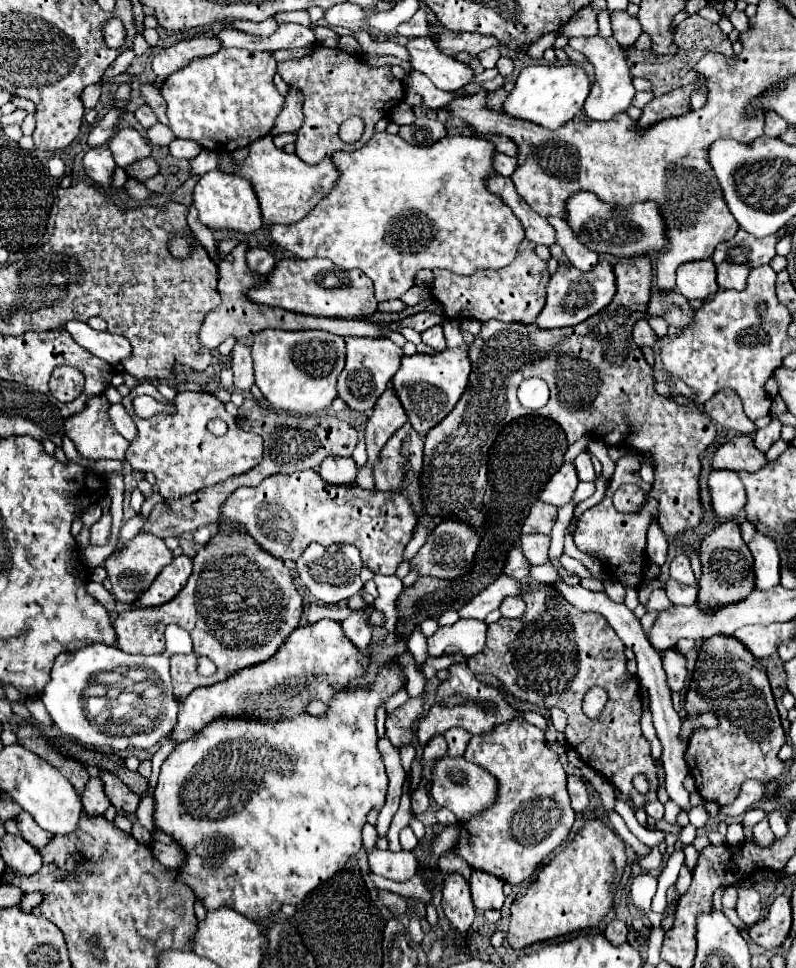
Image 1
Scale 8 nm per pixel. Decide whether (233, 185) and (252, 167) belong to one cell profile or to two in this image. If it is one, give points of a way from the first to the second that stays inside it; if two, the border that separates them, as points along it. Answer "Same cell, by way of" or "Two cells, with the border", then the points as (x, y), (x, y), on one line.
Two cells, with the border (219, 168), (227, 174), (241, 175), (241, 178), (248, 178), (252, 182), (252, 187), (254, 187), (259, 201), (264, 225)

